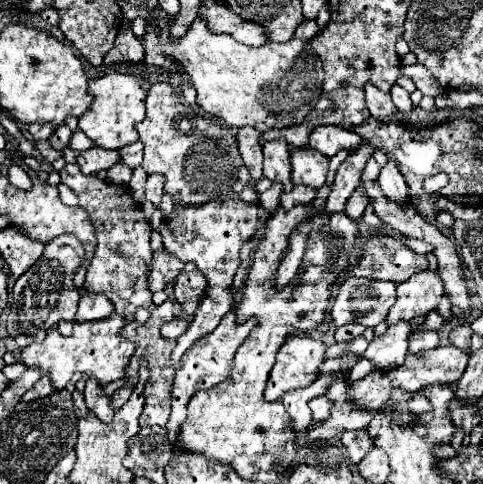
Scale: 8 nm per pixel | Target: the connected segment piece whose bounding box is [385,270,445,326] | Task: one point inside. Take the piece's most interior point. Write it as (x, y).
(420, 293)

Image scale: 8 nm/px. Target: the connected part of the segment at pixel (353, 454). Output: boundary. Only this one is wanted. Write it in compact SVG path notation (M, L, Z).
M345 430L341 434L341 442L349 452L349 458L353 464L359 464L363 460L363 456L371 450L371 440L367 440L367 432L365 430L357 430L357 432L349 432Z

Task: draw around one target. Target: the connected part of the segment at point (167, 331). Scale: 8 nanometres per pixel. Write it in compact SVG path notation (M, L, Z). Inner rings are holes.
M175 318L175 320L167 322L167 324L161 328L161 332L163 332L163 336L167 336L167 338L177 338L177 336L183 334L187 328L189 328L189 322Z

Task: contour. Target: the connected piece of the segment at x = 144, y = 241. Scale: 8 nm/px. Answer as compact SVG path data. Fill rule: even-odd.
M67 164L61 172L61 182L67 184L79 198L79 206L87 210L91 216L91 224L97 234L97 250L91 258L91 264L85 274L85 290L95 294L105 294L113 304L119 316L135 314L137 308L151 306L151 292L147 288L147 276L151 270L153 252L149 248L151 228L139 208L121 210L119 192L123 188L115 188L115 184L107 180L99 180L97 176L87 176L81 172L73 172L73 164Z

